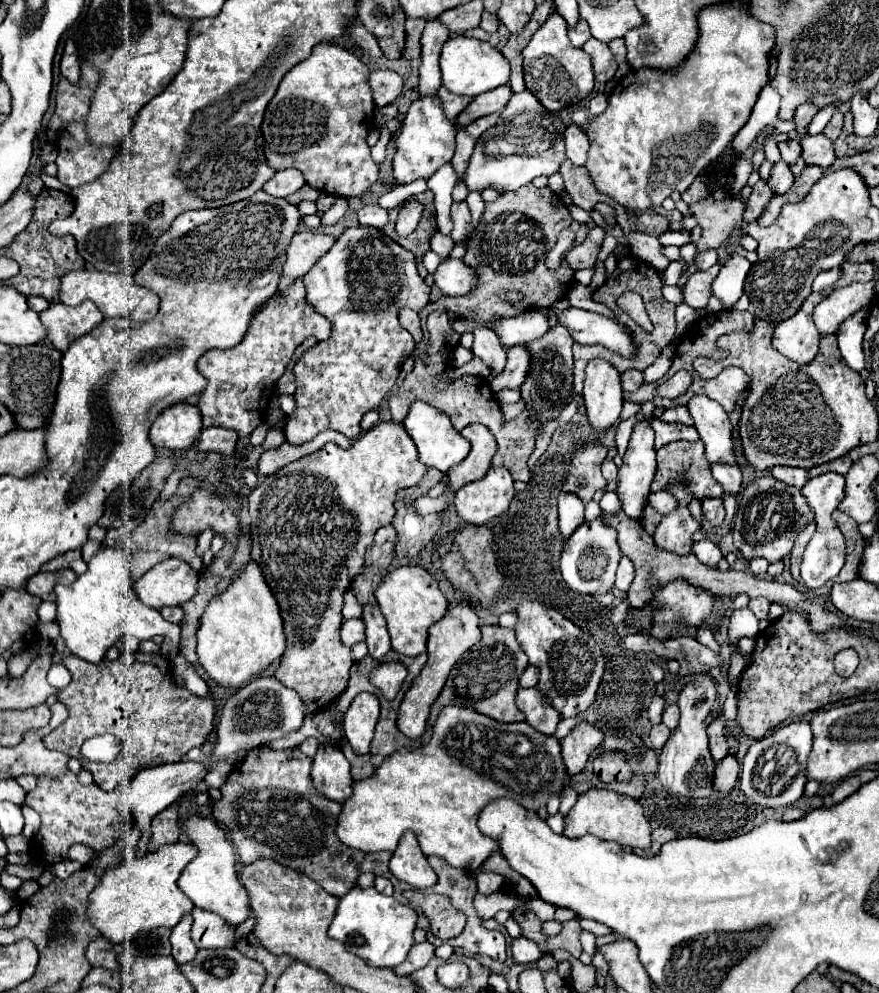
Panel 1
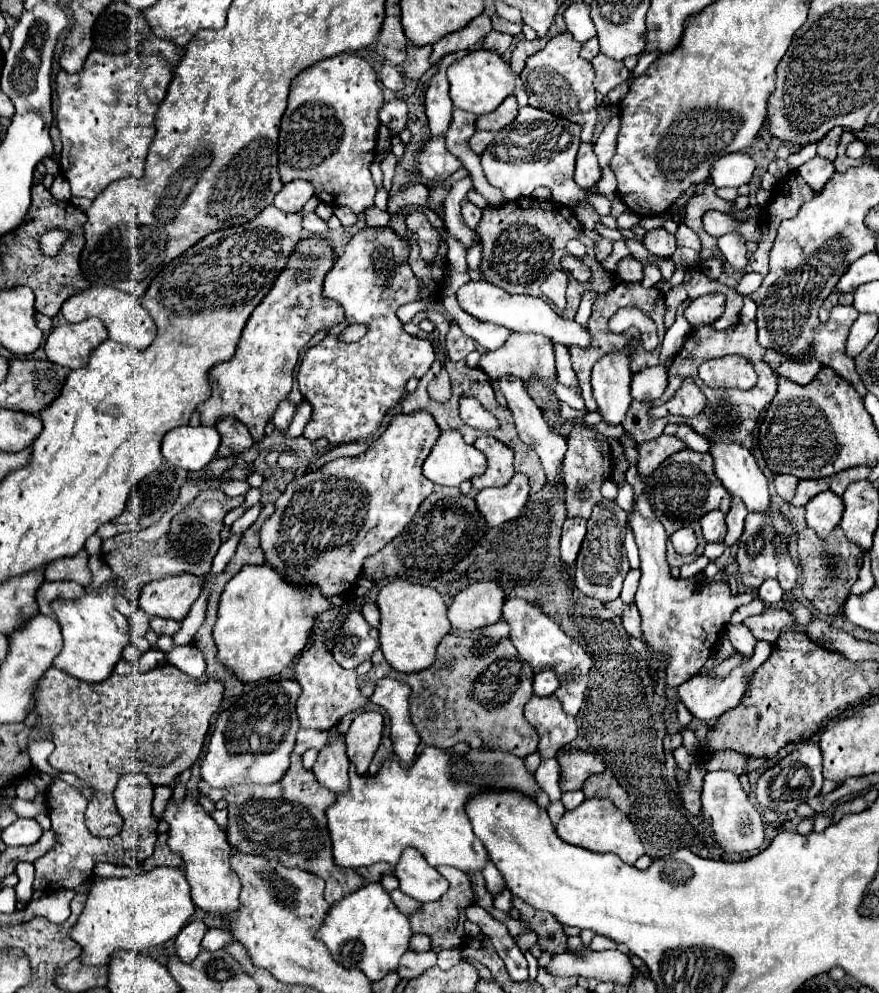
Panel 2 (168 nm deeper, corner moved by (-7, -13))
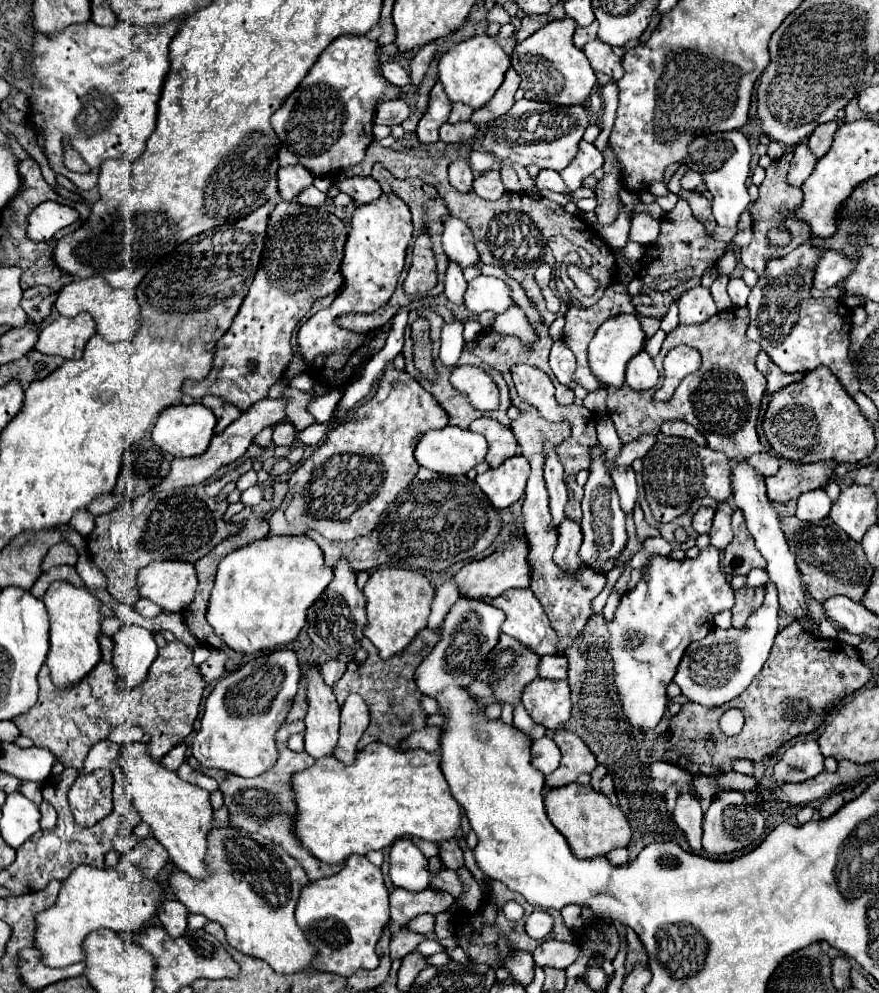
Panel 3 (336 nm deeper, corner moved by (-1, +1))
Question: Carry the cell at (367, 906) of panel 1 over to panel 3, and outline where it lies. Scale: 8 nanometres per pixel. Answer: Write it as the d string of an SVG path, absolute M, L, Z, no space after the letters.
M351 855L339 873L311 881L301 889L295 919L317 949L313 959L317 971L351 977L359 969L375 969L379 965L375 945L389 921L389 893L381 869L363 855Z

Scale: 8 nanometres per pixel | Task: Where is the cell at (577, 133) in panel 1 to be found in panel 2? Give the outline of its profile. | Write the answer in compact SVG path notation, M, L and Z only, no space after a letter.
M581 143L577 153L577 169L575 169L575 183L583 189L595 187L601 177L601 169L597 165L597 157L593 153L591 143Z

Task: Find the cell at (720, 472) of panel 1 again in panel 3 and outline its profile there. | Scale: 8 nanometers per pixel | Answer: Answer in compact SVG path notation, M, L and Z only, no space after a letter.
M725 501L721 503L721 507L717 509L715 513L715 519L713 519L713 527L709 531L709 537L711 537L711 545L719 551L723 551L731 539L733 539L733 531L731 531L731 505Z

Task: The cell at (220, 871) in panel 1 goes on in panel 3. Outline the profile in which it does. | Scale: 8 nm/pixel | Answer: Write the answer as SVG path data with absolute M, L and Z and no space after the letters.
M145 743L125 745L117 757L117 763L125 773L125 789L133 807L141 819L149 823L151 835L167 849L171 861L195 879L207 877L209 873L203 859L207 851L207 833L213 821L209 791L179 779L175 771L169 771L159 761L153 761Z

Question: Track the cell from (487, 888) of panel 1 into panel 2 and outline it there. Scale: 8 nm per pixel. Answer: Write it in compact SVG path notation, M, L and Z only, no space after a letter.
M489 861L489 865L483 869L483 877L485 877L485 881L487 881L487 891L489 891L493 897L507 889L505 883L503 883L501 871L499 871L491 861Z

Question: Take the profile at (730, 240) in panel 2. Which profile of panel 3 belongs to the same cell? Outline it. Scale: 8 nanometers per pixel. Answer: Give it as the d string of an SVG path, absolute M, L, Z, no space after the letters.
M741 131L727 133L711 133L707 137L697 137L689 145L689 153L685 157L685 165L697 173L701 173L707 191L713 195L713 217L721 227L737 227L739 215L749 207L749 195L745 181L749 177L749 141Z

